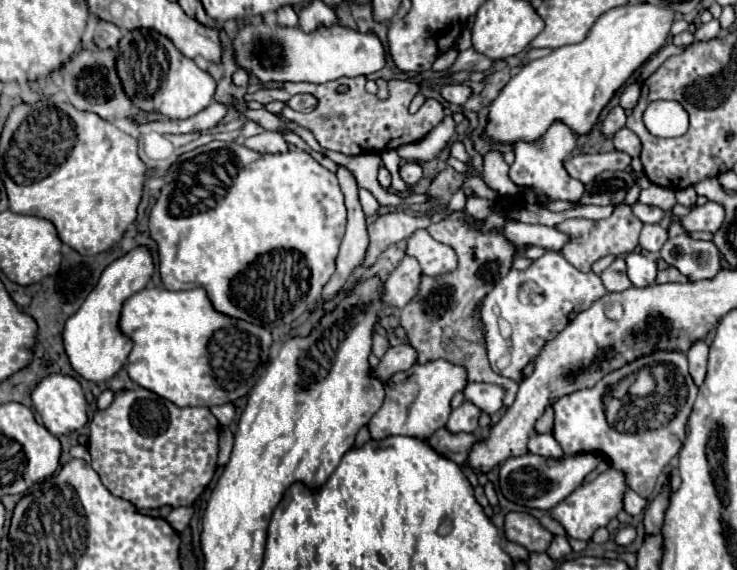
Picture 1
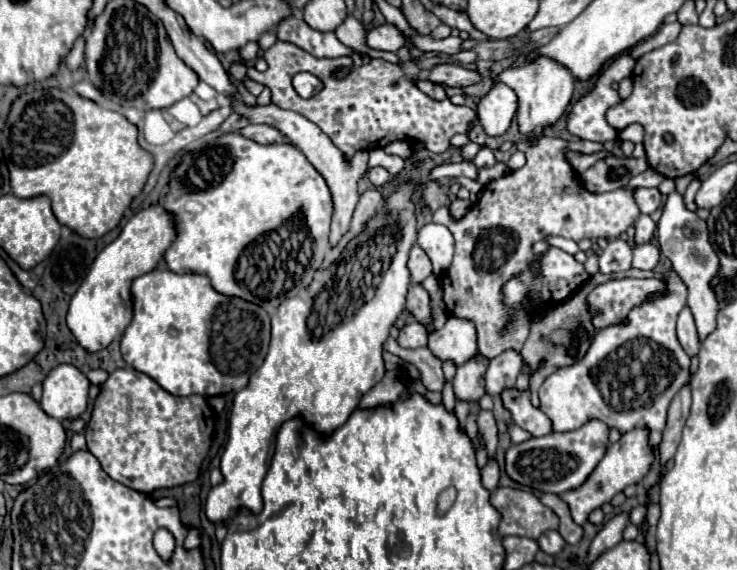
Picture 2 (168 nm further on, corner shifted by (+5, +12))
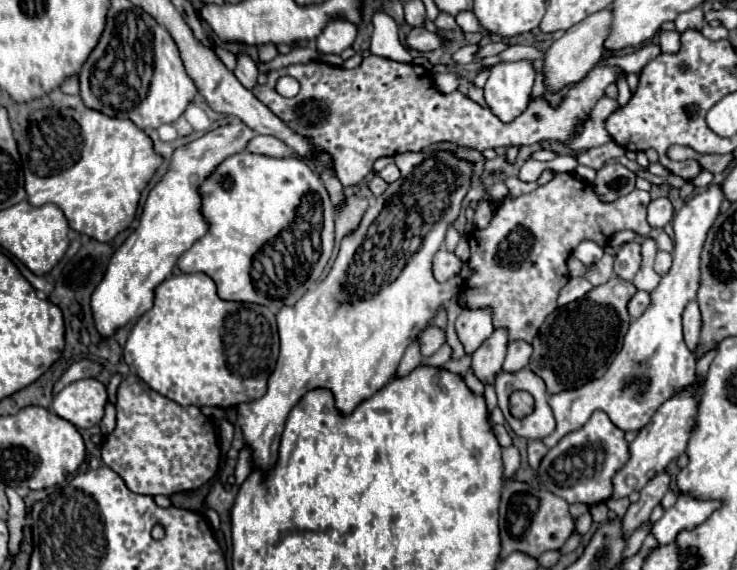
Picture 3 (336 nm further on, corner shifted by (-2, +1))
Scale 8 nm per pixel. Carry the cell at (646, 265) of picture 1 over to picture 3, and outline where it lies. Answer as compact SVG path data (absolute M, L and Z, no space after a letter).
M659 251L657 257L655 257L655 271L657 271L659 275L665 275L665 273L669 271L669 267L671 267L671 253Z

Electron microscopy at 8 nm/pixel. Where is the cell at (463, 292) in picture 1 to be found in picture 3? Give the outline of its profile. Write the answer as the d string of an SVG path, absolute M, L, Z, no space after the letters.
M553 173L553 179L531 193L519 197L507 197L497 209L493 219L485 229L475 229L469 235L469 249L471 255L467 259L467 267L471 275L463 283L465 307L469 309L489 309L493 313L493 327L505 329L509 343L513 341L527 341L531 343L537 335L541 323L551 315L557 305L557 295L569 281L567 273L567 257L581 241L595 241L599 247L605 247L617 233L631 229L637 235L647 237L651 227L647 223L647 205L649 205L647 191L633 191L613 203L603 203L597 199L595 191L589 183L579 181L571 173Z

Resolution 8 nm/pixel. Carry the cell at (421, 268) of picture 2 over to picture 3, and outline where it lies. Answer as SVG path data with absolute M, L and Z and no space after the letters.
M441 247L437 253L435 253L435 257L433 257L433 277L439 281L439 283L443 283L443 281L447 281L449 277L453 277L455 273L459 273L461 271L461 261L453 255L453 253L449 253L445 247Z

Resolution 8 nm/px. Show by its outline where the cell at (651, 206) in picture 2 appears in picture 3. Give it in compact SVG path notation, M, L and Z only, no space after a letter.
M667 197L653 199L647 207L647 221L651 227L665 227L673 219L673 207Z

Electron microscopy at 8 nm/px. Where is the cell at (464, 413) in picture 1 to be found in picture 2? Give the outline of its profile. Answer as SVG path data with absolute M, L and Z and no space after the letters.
M472 356L472 360L458 366L454 376L454 394L462 400L476 402L484 396L484 372L490 360L486 356Z

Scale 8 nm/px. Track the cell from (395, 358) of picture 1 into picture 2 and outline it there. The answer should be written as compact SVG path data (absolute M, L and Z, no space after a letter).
M420 322L408 324L408 326L404 326L400 330L398 344L402 348L420 348L420 346L426 346L428 344L428 330Z

